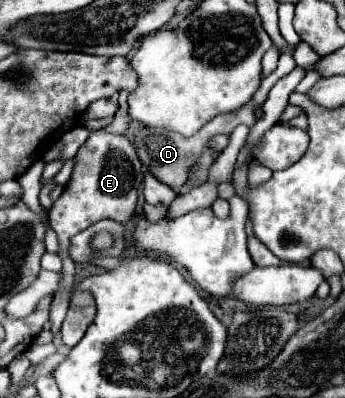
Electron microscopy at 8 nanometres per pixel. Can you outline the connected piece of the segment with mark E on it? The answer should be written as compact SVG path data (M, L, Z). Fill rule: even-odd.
M93 131L89 139L79 147L75 155L75 165L69 183L65 185L61 197L53 203L49 211L49 223L59 239L59 255L63 259L63 295L55 297L51 303L51 333L59 333L61 323L67 315L69 299L67 289L75 283L75 263L69 259L69 241L79 231L91 227L93 223L101 219L113 219L113 221L127 221L135 213L137 197L139 197L139 185L143 181L141 161L137 159L135 147L125 135L107 133L107 131Z

